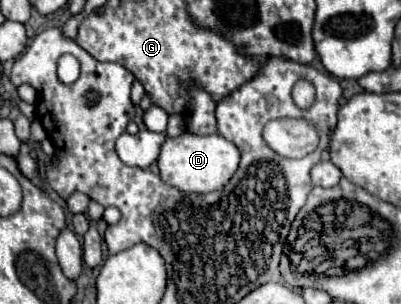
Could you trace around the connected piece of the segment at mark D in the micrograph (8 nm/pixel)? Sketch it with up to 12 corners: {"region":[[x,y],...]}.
{"region":[[222,135],[168,137],[162,181],[184,193],[222,189],[240,163]]}

